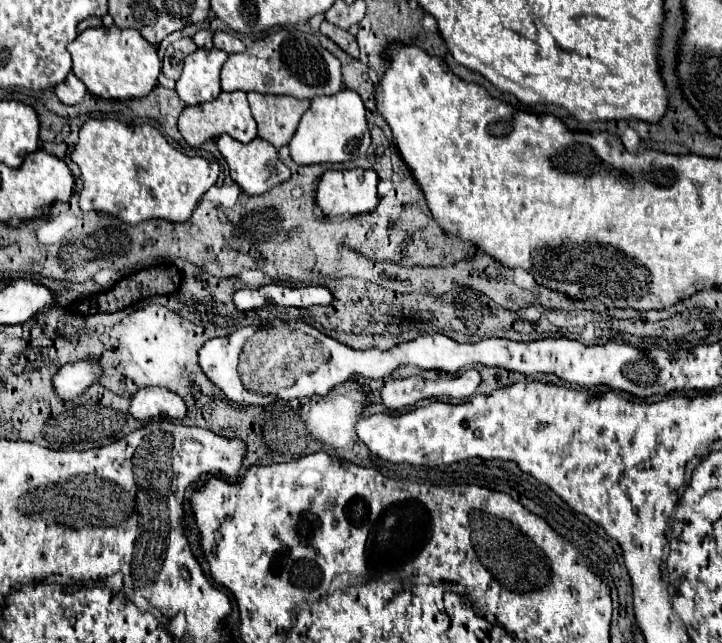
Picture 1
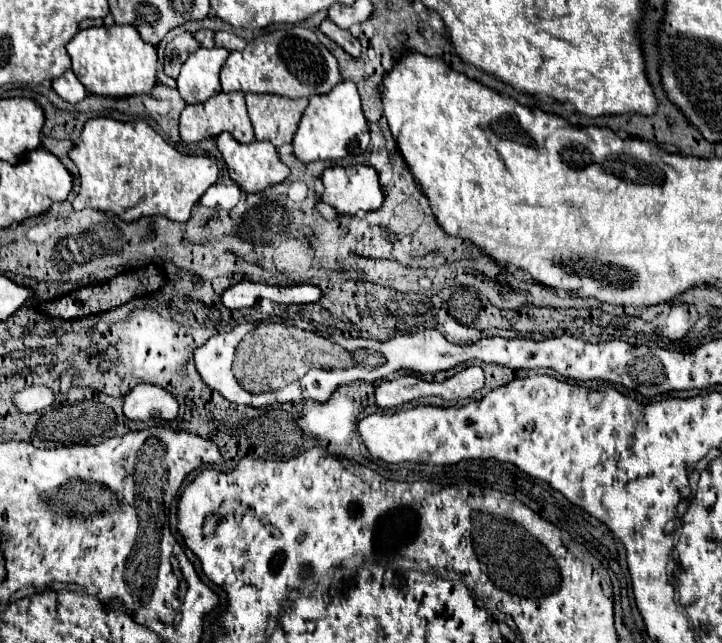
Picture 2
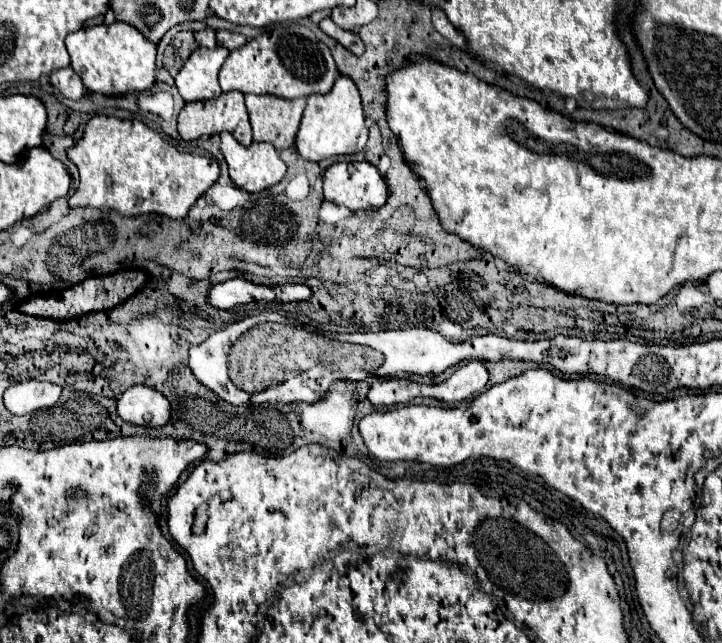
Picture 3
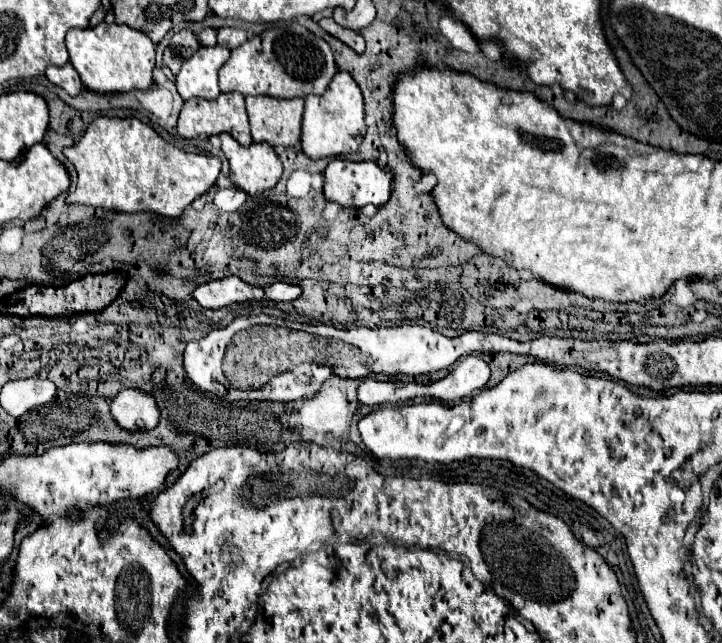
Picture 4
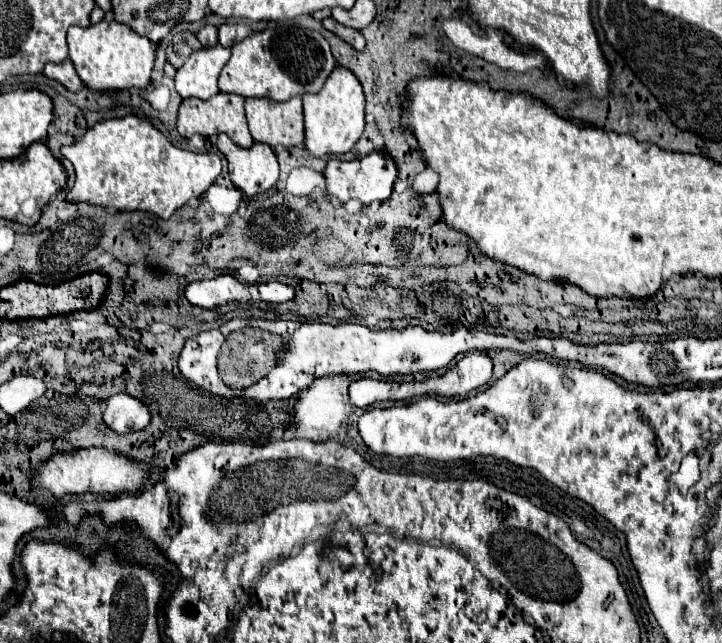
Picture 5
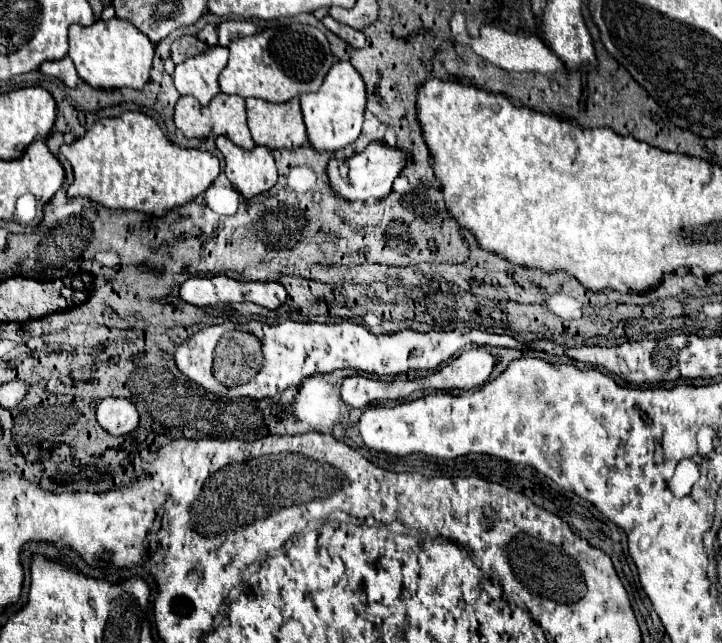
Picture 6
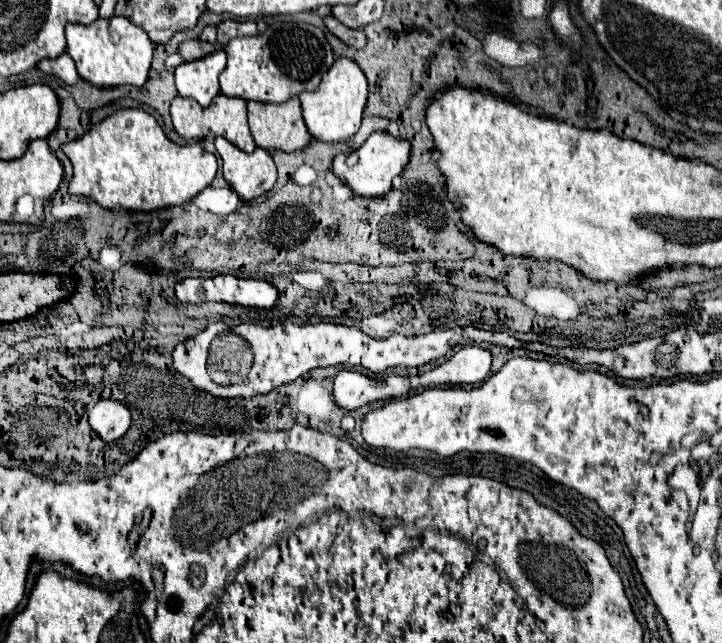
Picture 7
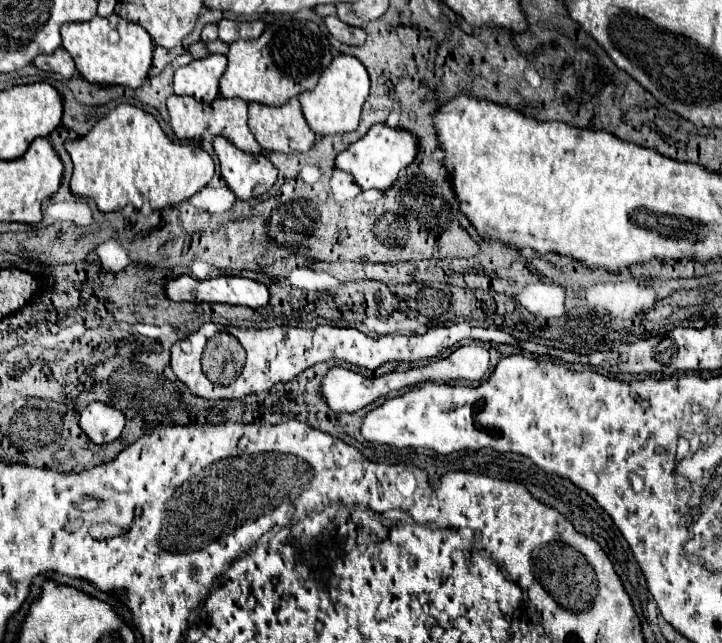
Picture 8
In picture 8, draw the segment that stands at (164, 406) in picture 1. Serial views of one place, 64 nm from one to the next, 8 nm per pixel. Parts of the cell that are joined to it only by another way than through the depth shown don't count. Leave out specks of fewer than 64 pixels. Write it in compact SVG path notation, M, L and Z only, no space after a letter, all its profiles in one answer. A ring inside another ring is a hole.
M92 402L80 412L80 426L92 442L108 444L122 434L126 416L104 402Z

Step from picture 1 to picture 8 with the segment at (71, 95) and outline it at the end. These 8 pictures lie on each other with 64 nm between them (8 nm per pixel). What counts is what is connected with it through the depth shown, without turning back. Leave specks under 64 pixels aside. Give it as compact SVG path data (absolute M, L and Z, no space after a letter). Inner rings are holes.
M60 48L58 52L48 54L48 56L46 56L46 54L38 56L38 58L34 60L34 64L36 64L40 70L46 70L46 72L56 72L56 74L64 76L66 80L70 80L70 76L72 76L72 74L76 74L74 60L72 60L72 56L70 56L64 48Z

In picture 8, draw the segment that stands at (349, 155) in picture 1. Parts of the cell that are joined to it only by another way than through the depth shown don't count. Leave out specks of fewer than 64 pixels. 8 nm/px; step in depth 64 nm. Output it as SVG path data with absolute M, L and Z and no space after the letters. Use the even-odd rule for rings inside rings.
M348 54L336 56L332 64L320 74L316 88L306 90L298 96L304 118L312 128L312 132L316 132L318 136L336 136L336 134L354 132L360 122L362 106L368 98L368 88L370 88L370 78L362 62Z

